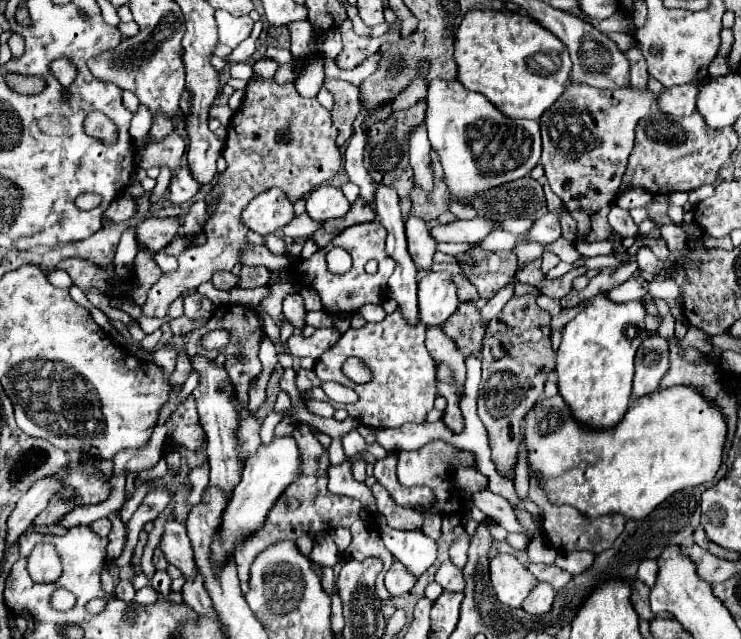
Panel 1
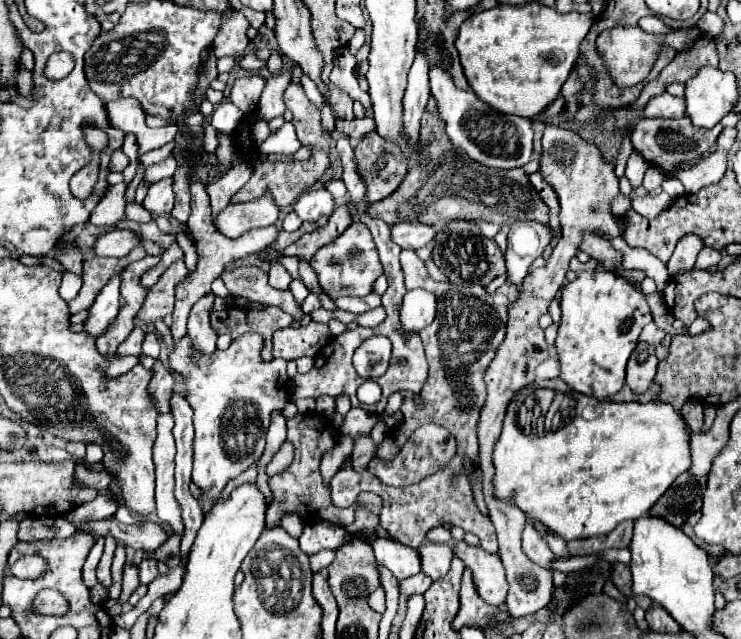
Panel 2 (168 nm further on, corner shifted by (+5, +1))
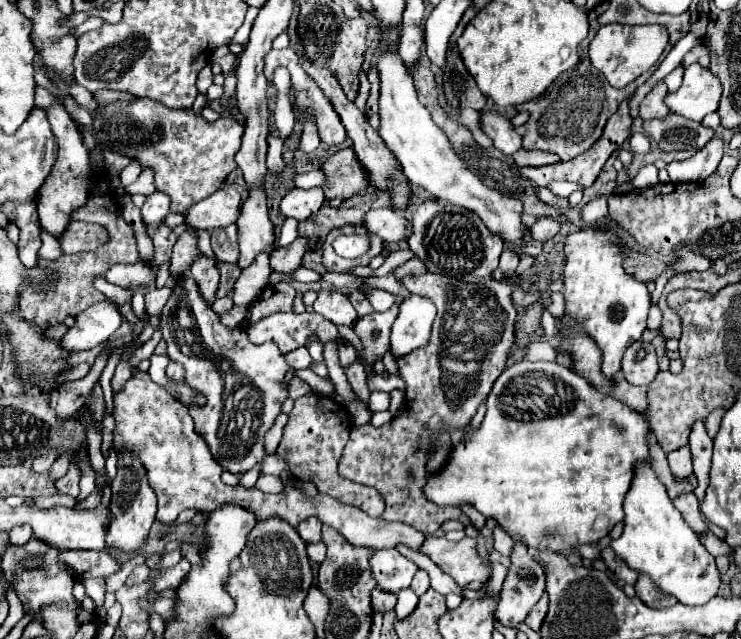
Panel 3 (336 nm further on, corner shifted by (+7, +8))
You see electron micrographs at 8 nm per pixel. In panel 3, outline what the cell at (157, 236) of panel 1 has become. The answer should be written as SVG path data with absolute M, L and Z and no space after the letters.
M70 222L68 228L58 236L62 254L78 254L86 250L94 250L104 242L104 226L88 224L88 222Z

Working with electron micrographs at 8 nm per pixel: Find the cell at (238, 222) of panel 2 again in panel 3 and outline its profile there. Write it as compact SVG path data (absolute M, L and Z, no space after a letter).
M224 186L216 190L216 194L192 204L182 212L184 222L190 228L224 228L236 222L236 214L240 212L240 192L234 186Z

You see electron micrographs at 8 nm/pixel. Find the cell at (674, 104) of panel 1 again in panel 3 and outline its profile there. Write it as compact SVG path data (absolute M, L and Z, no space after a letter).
M660 82L652 88L652 92L642 100L640 104L640 118L642 120L652 120L652 118L664 118L668 114L668 106L664 106L664 94L666 94L666 84Z

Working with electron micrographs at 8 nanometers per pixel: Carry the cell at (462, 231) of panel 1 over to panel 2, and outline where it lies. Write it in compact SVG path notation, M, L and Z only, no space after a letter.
M404 221L392 227L392 241L402 249L420 249L434 241L438 229L434 225L422 225L418 221Z

